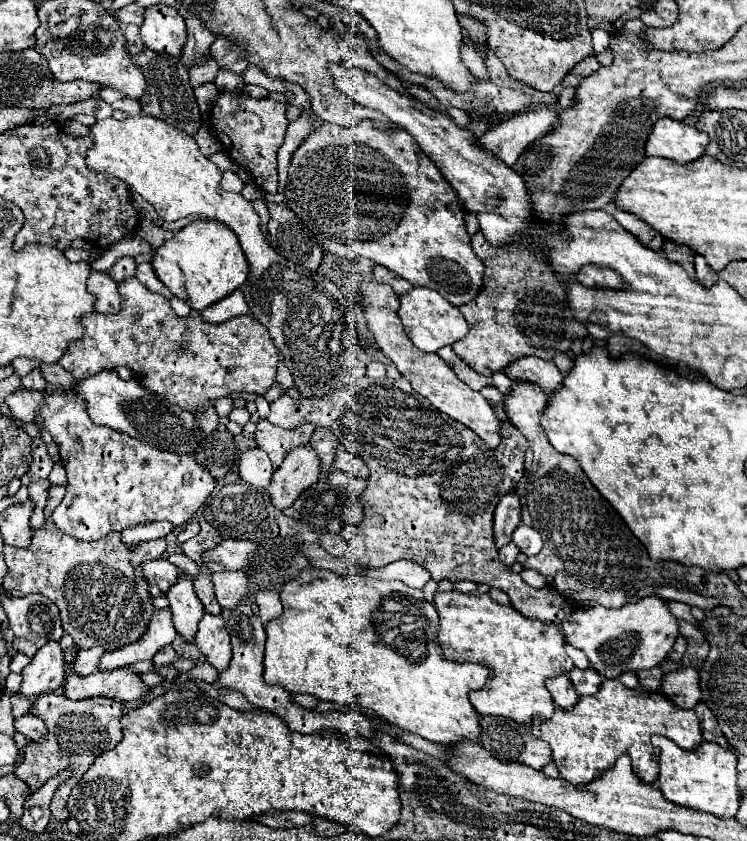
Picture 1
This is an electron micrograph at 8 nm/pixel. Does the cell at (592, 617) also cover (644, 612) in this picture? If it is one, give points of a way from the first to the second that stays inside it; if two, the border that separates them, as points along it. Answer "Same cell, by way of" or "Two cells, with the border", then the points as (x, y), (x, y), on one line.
Same cell, by way of (636, 621)

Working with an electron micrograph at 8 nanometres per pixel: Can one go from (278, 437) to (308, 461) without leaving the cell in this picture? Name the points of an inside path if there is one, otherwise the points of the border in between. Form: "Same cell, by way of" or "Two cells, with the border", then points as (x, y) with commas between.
Two cells, with the border (275, 469), (279, 468), (283, 463), (287, 452), (290, 452), (291, 448), (310, 443)

